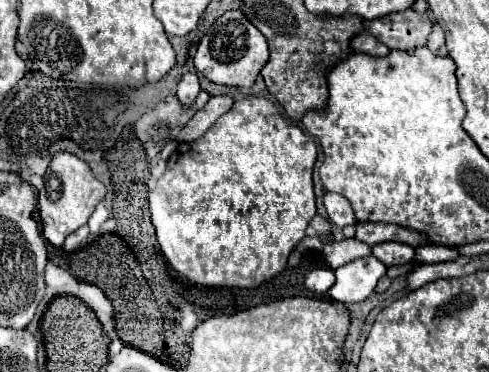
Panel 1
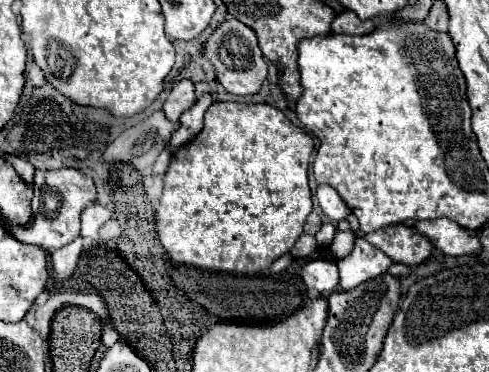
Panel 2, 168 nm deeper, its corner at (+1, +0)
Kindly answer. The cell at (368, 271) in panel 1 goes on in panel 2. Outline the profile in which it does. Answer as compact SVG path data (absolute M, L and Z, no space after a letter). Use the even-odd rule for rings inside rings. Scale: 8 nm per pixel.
M357 237L353 251L337 259L339 275L341 275L341 289L353 289L381 273L385 273L393 265L393 259L387 257L381 249L377 251L365 237Z

